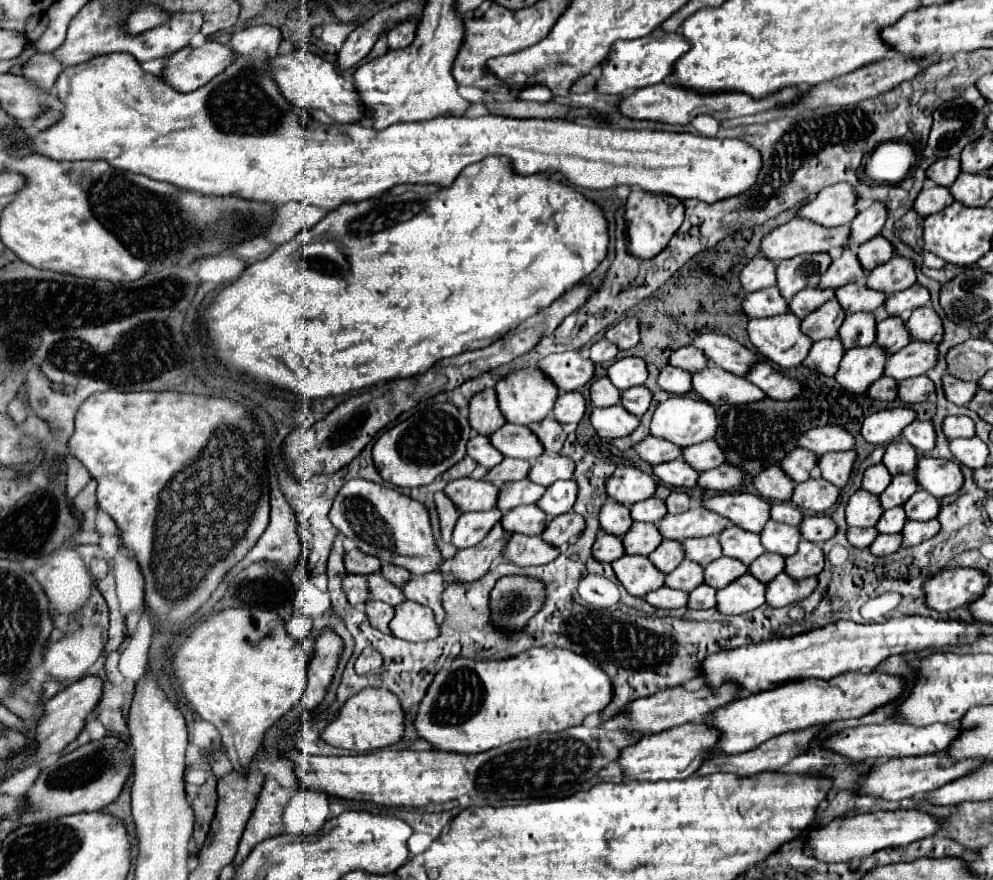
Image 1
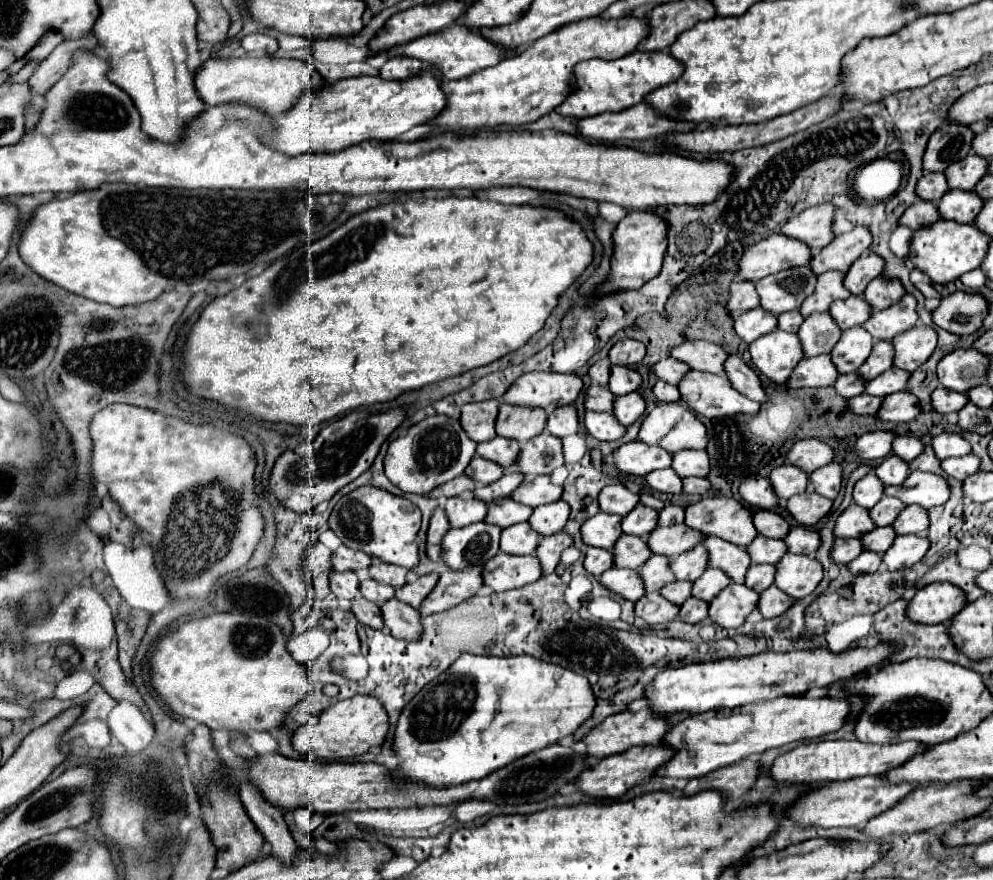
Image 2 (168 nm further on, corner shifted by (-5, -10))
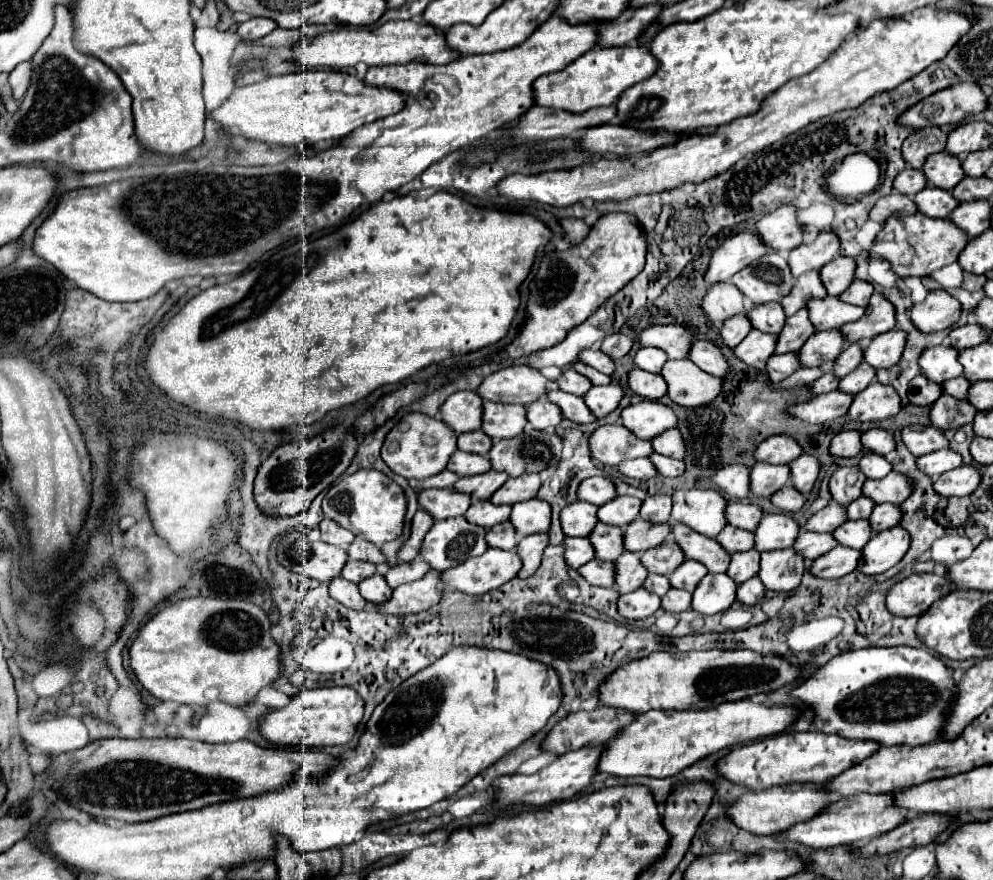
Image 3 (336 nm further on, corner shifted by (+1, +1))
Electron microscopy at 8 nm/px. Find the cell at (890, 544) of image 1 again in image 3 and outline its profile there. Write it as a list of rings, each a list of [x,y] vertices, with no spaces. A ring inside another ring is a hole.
[[[837,546],[833,548],[833,552],[827,552],[825,556],[819,556],[817,560],[813,560],[809,572],[813,572],[819,578],[833,580],[853,572],[859,566],[859,560],[861,560],[861,550]]]

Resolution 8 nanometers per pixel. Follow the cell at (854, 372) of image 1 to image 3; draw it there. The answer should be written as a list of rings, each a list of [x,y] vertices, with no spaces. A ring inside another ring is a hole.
[[[829,372],[829,374],[823,374],[819,380],[815,380],[809,388],[813,394],[823,394],[823,392],[837,390],[837,384],[839,384],[839,378],[831,376],[831,372]]]

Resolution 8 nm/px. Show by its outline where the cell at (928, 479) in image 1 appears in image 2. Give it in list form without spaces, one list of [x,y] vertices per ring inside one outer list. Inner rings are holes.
[[[913,471],[903,485],[885,487],[885,495],[901,499],[905,505],[921,505],[923,509],[931,509],[943,505],[949,499],[947,481],[941,475]]]

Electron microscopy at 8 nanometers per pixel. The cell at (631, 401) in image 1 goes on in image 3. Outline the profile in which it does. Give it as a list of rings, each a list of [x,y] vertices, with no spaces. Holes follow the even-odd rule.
[[[613,380],[607,386],[593,386],[585,394],[585,402],[587,402],[587,406],[593,410],[593,414],[597,418],[603,418],[603,416],[611,414],[619,406],[619,402],[623,400],[623,396],[625,396],[623,386]]]

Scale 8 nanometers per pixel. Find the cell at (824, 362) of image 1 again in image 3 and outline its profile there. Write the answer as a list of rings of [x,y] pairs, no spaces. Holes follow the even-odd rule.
[[[789,352],[789,354],[773,354],[767,360],[767,368],[765,370],[767,370],[771,382],[779,384],[799,368],[801,368],[801,360],[797,360],[797,352]]]

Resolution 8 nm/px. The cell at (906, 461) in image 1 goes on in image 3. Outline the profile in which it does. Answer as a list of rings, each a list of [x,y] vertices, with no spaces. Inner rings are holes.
[[[875,452],[865,454],[865,456],[861,458],[861,462],[859,462],[859,468],[861,468],[861,472],[863,472],[867,478],[873,478],[873,480],[883,478],[883,476],[887,476],[887,474],[893,470],[891,462],[887,462],[883,456],[877,456]]]

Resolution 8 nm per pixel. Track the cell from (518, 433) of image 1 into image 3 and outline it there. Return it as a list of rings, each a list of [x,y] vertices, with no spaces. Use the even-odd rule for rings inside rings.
[[[481,430],[465,432],[465,434],[457,436],[457,448],[463,450],[463,452],[473,452],[473,454],[487,456],[491,446],[493,446],[493,440],[489,440],[489,436],[485,436],[485,432],[481,432]]]

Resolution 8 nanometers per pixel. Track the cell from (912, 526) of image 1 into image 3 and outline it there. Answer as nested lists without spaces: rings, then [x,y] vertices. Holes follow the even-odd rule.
[[[893,526],[877,532],[863,548],[861,564],[857,570],[865,574],[881,574],[903,560],[911,546],[911,534],[903,526]]]

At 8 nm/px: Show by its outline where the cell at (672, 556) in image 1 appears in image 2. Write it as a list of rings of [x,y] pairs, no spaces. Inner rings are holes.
[[[651,555],[651,557],[639,567],[637,573],[639,573],[641,581],[643,581],[645,593],[659,591],[665,583],[675,581],[675,577],[669,573],[667,557],[661,557],[661,555]]]

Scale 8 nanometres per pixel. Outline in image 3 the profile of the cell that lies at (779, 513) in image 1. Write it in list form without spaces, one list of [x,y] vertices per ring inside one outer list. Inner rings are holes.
[[[729,502],[727,506],[729,524],[743,530],[751,530],[751,532],[753,528],[757,528],[763,514],[765,512],[757,504],[749,504],[749,502]]]

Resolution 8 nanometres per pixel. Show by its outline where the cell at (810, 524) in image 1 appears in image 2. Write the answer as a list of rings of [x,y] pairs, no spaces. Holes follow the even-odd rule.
[[[795,525],[789,529],[789,533],[783,537],[785,547],[789,553],[797,553],[797,555],[815,555],[817,547],[819,547],[819,535],[813,529],[807,529],[803,525]]]

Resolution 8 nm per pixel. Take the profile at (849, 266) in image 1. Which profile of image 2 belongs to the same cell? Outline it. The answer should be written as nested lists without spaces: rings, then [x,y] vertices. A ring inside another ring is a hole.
[[[827,271],[817,277],[817,285],[813,295],[809,295],[803,305],[799,307],[799,313],[803,317],[815,313],[815,311],[827,311],[827,307],[837,299],[847,299],[847,291],[843,291],[843,275],[839,271]]]

